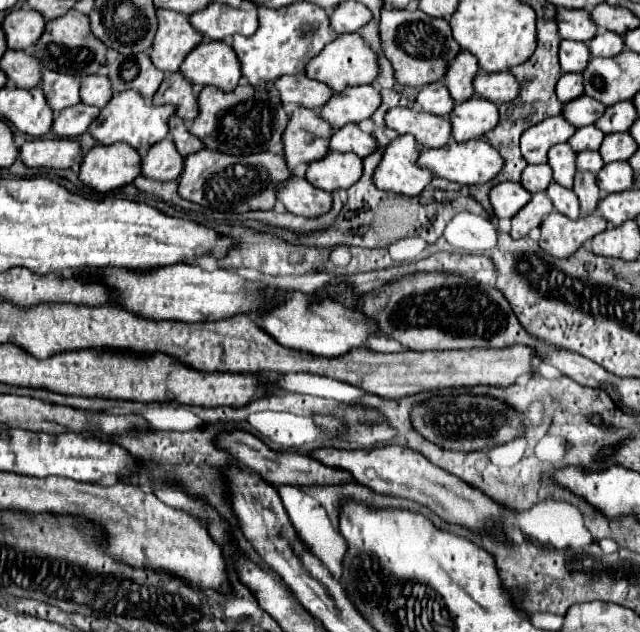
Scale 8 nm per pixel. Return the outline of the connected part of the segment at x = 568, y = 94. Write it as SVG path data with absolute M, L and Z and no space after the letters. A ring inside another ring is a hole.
M563 73L557 81L557 97L561 103L567 103L583 93L581 73Z

